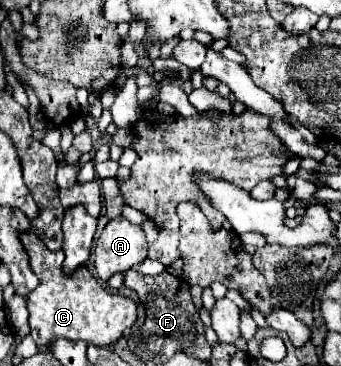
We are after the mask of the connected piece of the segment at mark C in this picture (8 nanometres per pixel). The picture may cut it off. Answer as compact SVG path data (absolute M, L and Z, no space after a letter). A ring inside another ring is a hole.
M24 232L20 240L30 256L30 266L40 280L40 286L28 296L32 328L30 336L40 350L48 348L50 342L58 338L66 338L72 342L84 340L94 346L110 346L122 336L126 328L136 322L136 304L126 296L110 294L106 288L102 288L86 266L80 266L72 276L66 276L62 271L62 250L50 252L40 242L40 238L36 238L34 232Z

